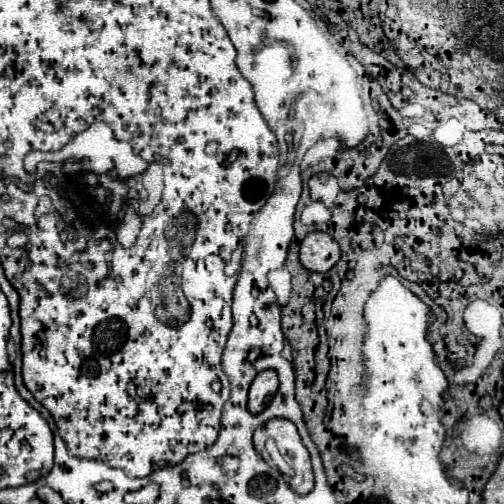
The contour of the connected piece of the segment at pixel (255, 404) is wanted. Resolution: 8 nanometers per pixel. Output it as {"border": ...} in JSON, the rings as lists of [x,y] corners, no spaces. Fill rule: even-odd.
{"border":[[[264,370],[260,372],[252,386],[250,386],[250,394],[248,394],[248,410],[252,414],[262,412],[270,400],[274,398],[274,394],[278,392],[278,376],[274,370]]]}

